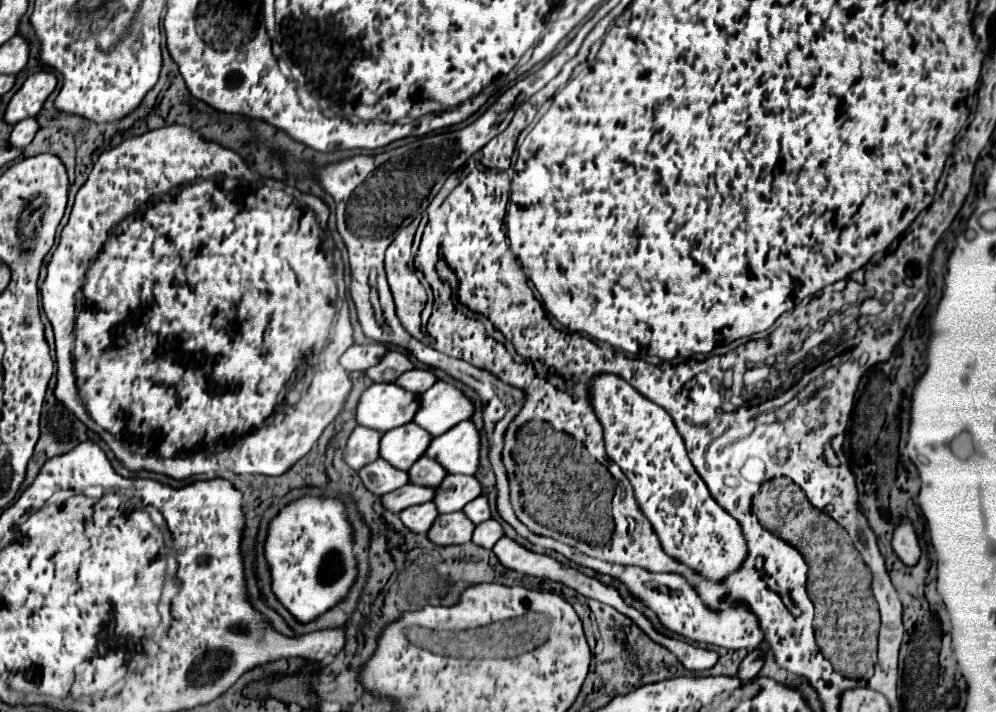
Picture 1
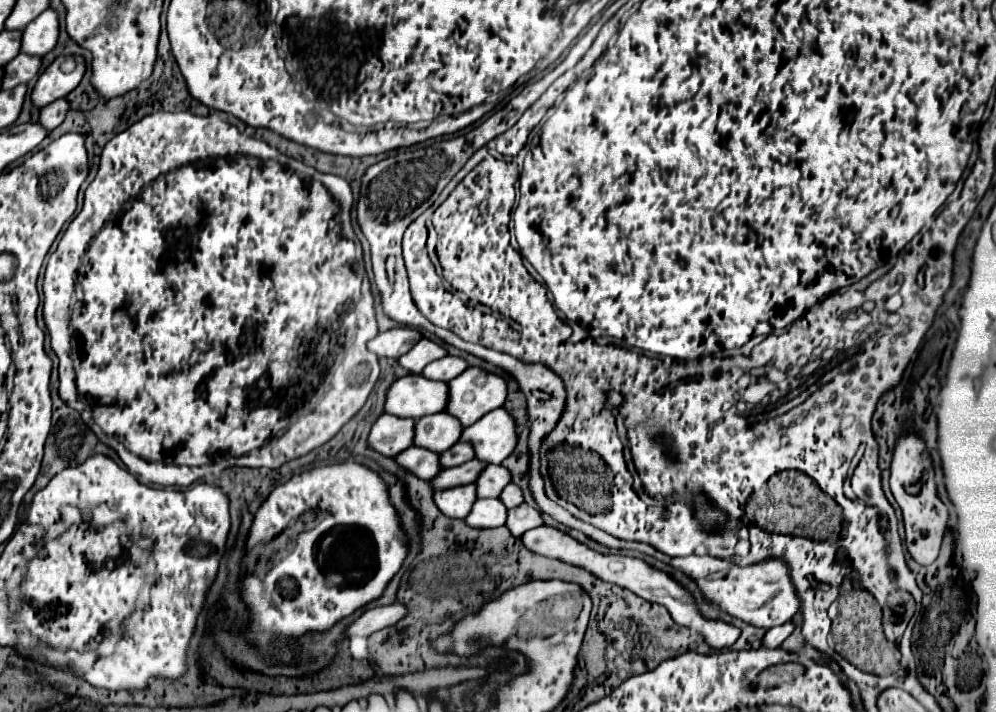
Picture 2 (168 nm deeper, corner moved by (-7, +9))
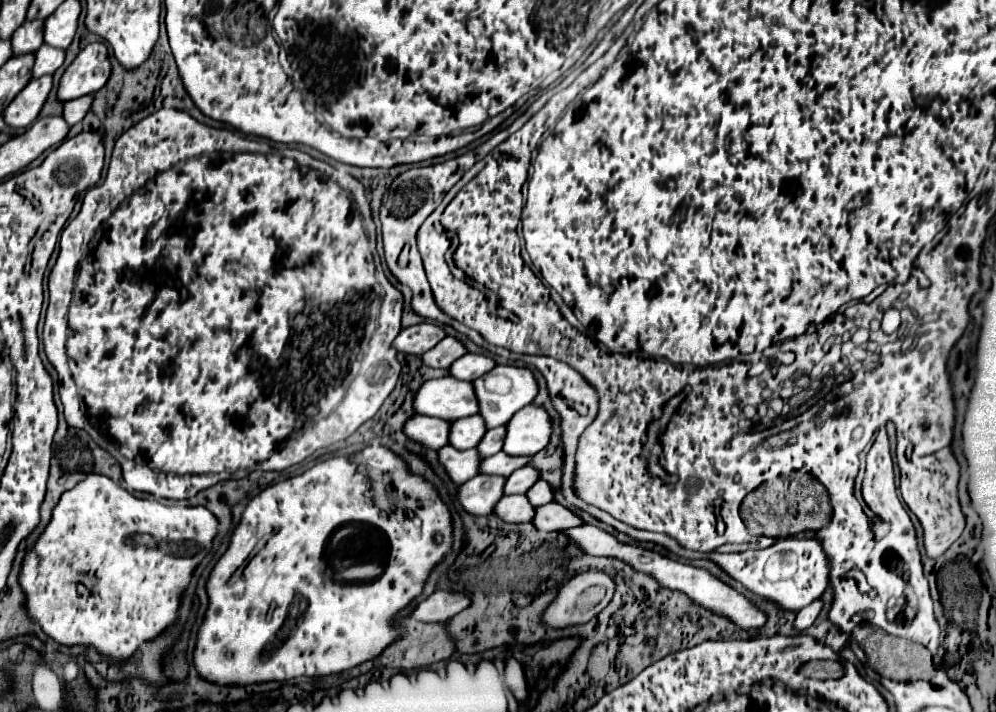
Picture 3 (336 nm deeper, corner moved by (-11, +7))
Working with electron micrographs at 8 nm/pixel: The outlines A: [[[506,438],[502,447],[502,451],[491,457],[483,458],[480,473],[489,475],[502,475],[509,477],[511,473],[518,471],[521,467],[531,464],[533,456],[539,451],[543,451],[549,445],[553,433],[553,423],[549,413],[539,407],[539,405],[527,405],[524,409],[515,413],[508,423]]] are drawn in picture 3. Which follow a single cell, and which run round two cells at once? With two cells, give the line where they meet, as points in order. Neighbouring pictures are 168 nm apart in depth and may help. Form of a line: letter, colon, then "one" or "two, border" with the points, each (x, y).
A: two, border (502, 450), (511, 455), (532, 456)

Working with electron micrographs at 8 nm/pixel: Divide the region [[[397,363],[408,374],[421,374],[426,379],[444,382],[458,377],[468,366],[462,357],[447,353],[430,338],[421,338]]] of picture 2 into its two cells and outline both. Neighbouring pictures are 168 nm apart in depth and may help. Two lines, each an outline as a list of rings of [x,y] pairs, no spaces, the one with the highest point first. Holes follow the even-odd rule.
[[[421,338],[414,347],[397,359],[397,363],[408,374],[421,374],[428,363],[448,354],[444,347],[430,338]]]
[[[448,354],[428,363],[421,375],[433,381],[449,382],[451,378],[458,377],[460,373],[463,373],[463,370],[467,369],[467,364],[462,357]]]

